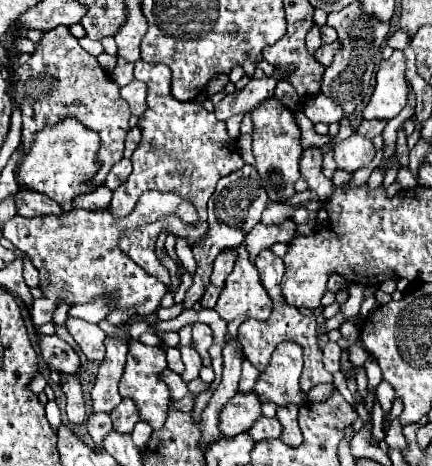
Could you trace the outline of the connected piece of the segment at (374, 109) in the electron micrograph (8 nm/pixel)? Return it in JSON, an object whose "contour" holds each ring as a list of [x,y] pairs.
{"contour":[[[393,51],[393,55],[381,61],[377,71],[375,91],[369,105],[363,111],[365,119],[393,119],[407,105],[409,83],[405,79],[407,59],[403,51]]]}

